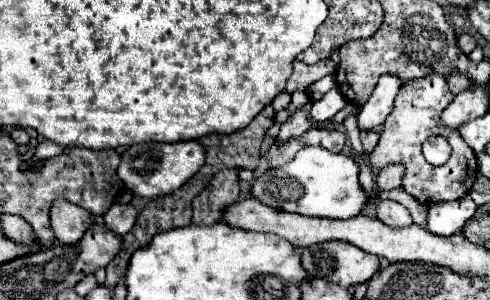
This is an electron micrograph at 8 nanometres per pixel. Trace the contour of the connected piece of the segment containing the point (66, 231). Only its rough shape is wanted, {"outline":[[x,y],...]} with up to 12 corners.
{"outline":[[58,198],[50,210],[62,244],[76,244],[92,226],[92,214]]}

